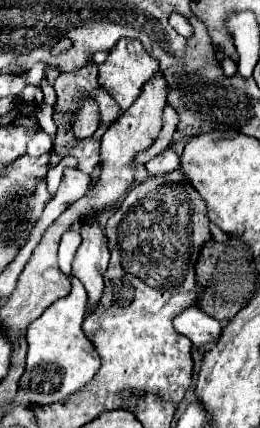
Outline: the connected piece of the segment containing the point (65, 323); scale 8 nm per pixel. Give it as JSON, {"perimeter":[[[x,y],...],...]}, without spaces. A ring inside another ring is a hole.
{"perimeter":[[[71,230],[62,235],[59,243],[58,266],[62,273],[69,277],[72,291],[68,297],[58,299],[54,307],[46,309],[36,321],[32,321],[26,331],[28,357],[26,357],[26,371],[20,379],[20,389],[36,405],[50,405],[74,395],[100,369],[100,357],[94,351],[92,343],[84,337],[80,327],[86,318],[86,289],[70,273],[74,255],[82,238],[79,232],[69,231]]]}

